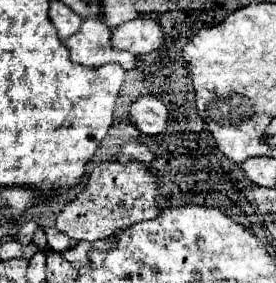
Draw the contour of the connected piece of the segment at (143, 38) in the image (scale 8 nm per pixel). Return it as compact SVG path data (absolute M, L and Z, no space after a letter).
M138 18L136 22L128 22L124 26L112 28L112 46L118 50L128 50L132 54L148 54L164 46L164 28L156 20Z

